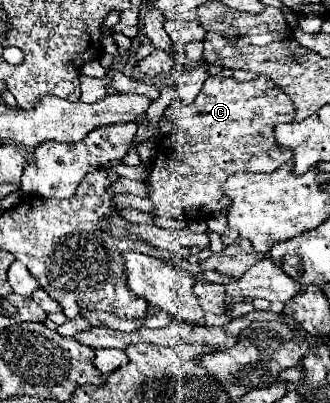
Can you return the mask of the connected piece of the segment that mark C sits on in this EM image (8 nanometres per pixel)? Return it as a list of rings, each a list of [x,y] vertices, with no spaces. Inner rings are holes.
[[[258,75],[248,83],[236,83],[232,77],[208,77],[202,85],[202,91],[194,99],[194,103],[182,107],[172,105],[168,115],[174,121],[174,131],[158,141],[156,157],[152,161],[150,173],[144,179],[148,189],[148,199],[152,201],[154,209],[152,215],[156,217],[186,217],[186,219],[206,219],[216,211],[228,207],[228,201],[222,197],[222,185],[228,175],[250,171],[250,173],[270,173],[280,165],[290,161],[290,149],[278,147],[274,143],[274,127],[278,123],[294,121],[294,105],[284,91],[274,85],[268,77]]]

